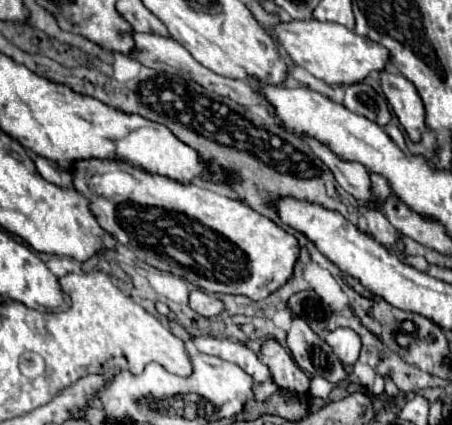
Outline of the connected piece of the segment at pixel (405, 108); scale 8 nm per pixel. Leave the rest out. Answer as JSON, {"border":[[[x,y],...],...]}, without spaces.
{"border":[[[389,68],[379,72],[379,80],[383,94],[395,116],[399,118],[401,126],[413,142],[419,142],[425,128],[425,108],[415,86],[407,78],[403,78],[403,74],[389,72]]]}

